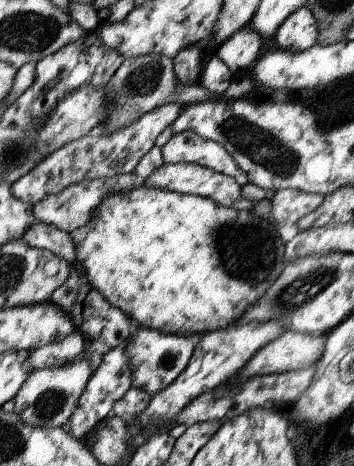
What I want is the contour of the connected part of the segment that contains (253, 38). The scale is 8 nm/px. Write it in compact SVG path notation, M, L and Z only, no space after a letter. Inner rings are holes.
M246 25L215 48L214 52L235 73L240 70L249 70L252 62L261 55L261 46L260 36L249 25Z

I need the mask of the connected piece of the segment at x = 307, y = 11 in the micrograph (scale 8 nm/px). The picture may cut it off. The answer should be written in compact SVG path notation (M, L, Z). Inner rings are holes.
M306 6L292 12L278 28L274 36L276 44L282 50L304 52L318 42L318 24L311 9Z

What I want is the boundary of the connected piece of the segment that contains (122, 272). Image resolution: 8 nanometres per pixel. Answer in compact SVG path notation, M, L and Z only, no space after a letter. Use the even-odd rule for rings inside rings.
M139 184L134 190L124 192L124 194L108 194L98 210L94 210L94 216L90 224L78 228L71 232L74 246L76 246L76 261L82 264L84 276L88 284L102 293L102 296L108 300L114 308L119 308L127 314L132 320L136 321L141 327L157 330L165 334L174 334L174 336L197 335L201 337L215 330L228 328L230 325L236 325L242 316L246 314L246 308L250 304L256 304L264 296L264 292L278 280L285 267L283 253L284 244L276 228L273 227L271 220L262 220L256 214L246 210L236 210L232 207L223 207L216 204L209 198L198 195L180 194L179 192L170 192L170 190L160 190L160 188L148 188Z

